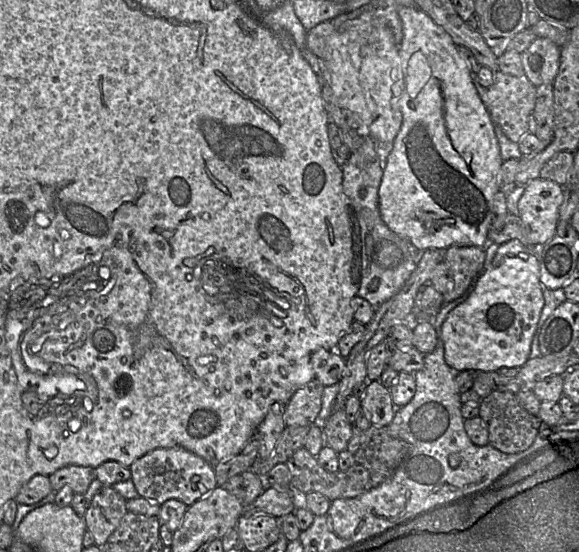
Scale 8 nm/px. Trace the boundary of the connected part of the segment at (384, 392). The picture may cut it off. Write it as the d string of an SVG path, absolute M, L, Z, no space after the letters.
M372 381L370 382L370 384L366 386L360 398L360 403L361 403L361 409L364 412L366 418L368 419L368 421L372 426L376 426L376 427L389 426L389 424L392 422L394 418L396 408L401 408L401 407L395 407L389 389L384 387L379 381Z

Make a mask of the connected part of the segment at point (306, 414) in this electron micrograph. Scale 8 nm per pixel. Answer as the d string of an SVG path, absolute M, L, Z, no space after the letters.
M312 379L294 392L285 406L286 426L311 426L322 407L324 386Z

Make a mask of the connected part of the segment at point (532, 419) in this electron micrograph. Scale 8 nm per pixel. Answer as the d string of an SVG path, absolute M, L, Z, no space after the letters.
M494 390L479 403L479 417L486 425L488 446L505 453L515 454L526 450L545 425L538 416L528 413L518 402L516 394Z

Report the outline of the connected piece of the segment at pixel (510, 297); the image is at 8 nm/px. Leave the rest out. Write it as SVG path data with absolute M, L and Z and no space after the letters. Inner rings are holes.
M512 239L499 246L497 252L475 289L468 298L452 309L442 324L444 358L455 372L495 372L502 367L522 367L530 358L531 344L544 306L538 258L519 240Z

